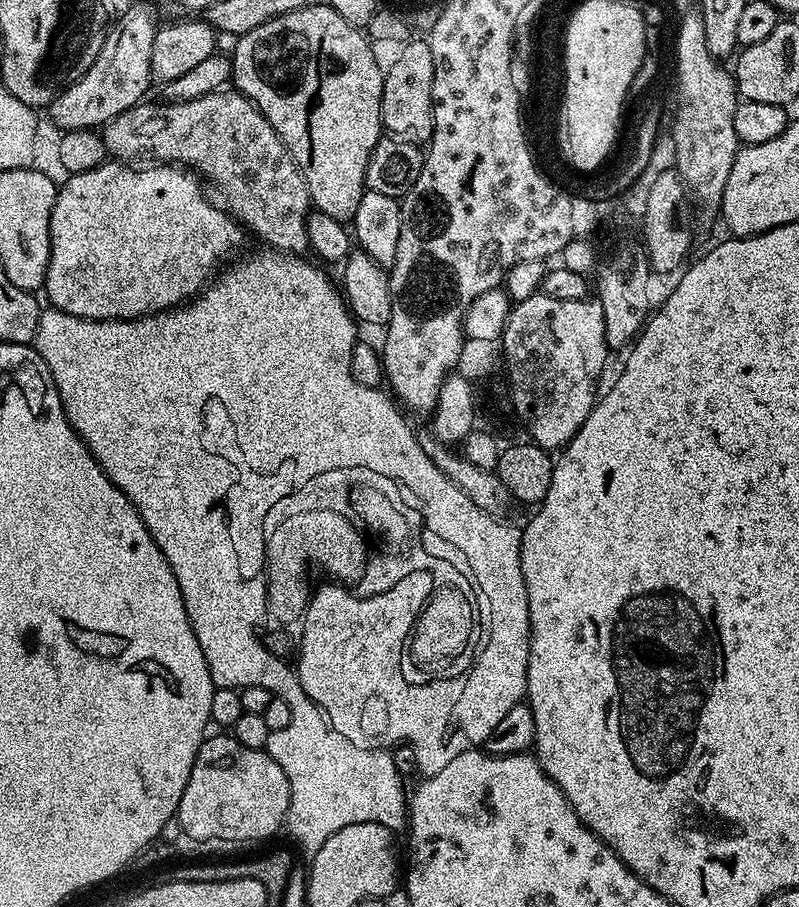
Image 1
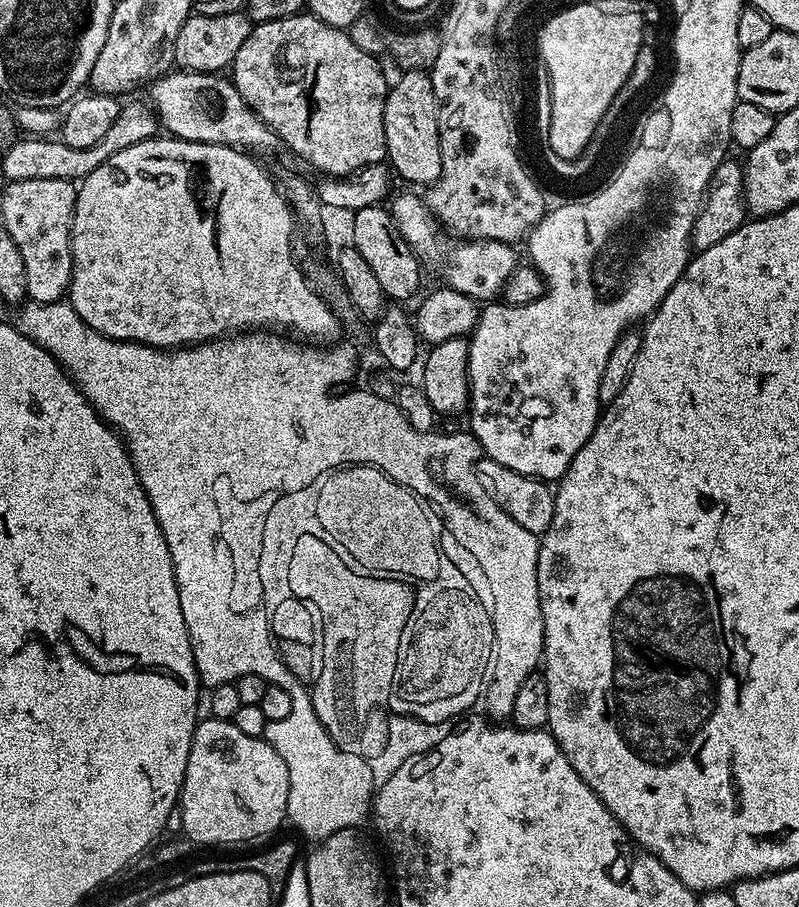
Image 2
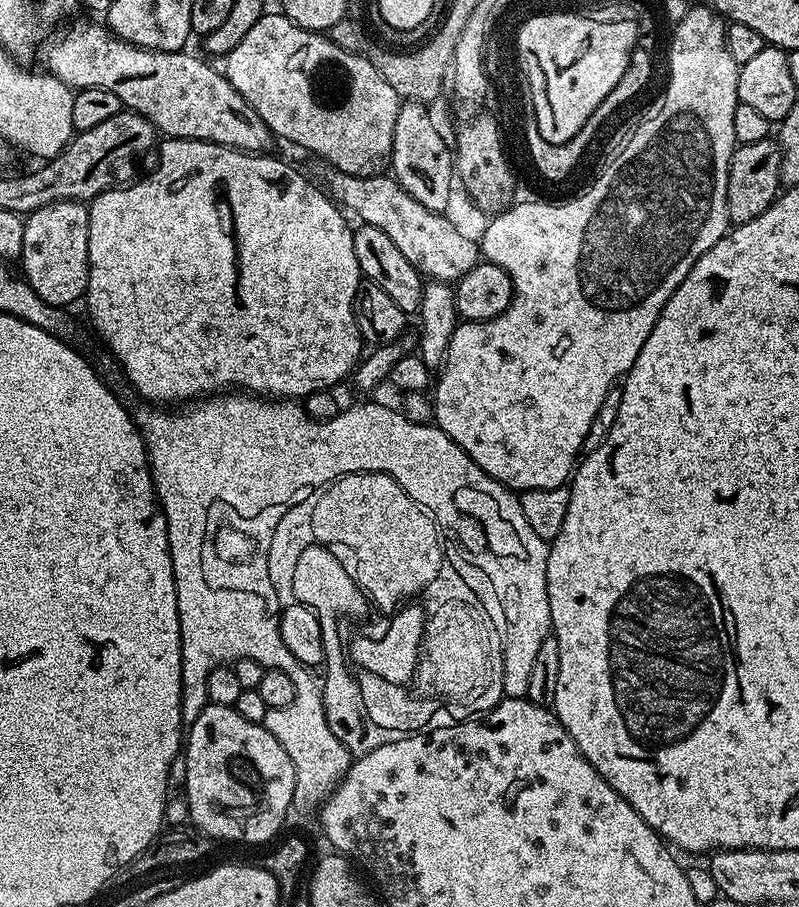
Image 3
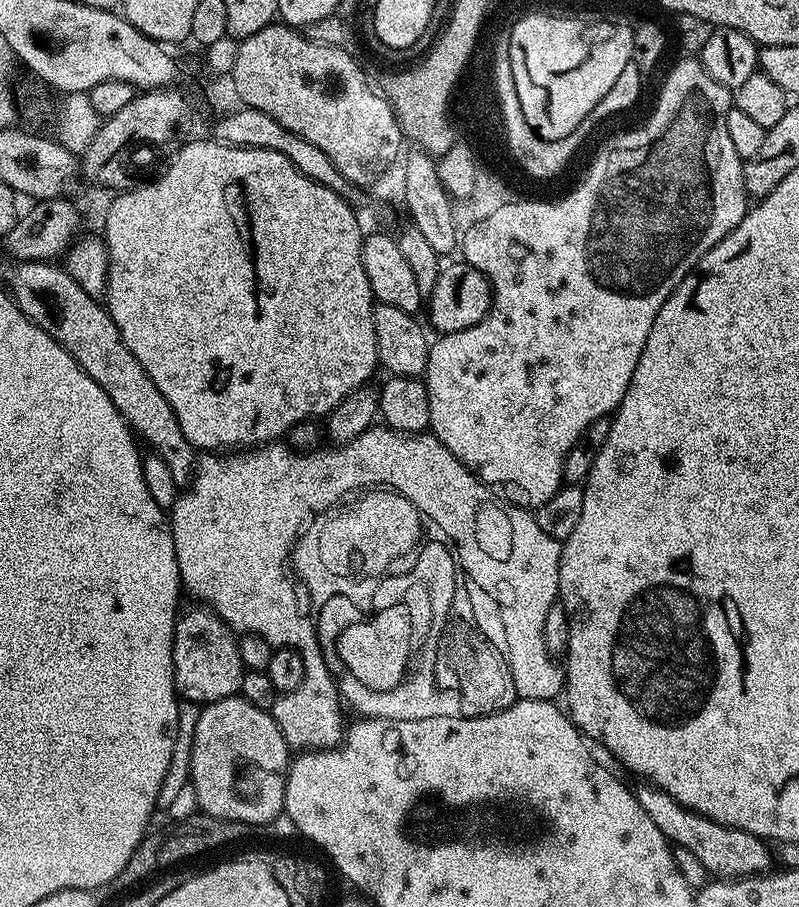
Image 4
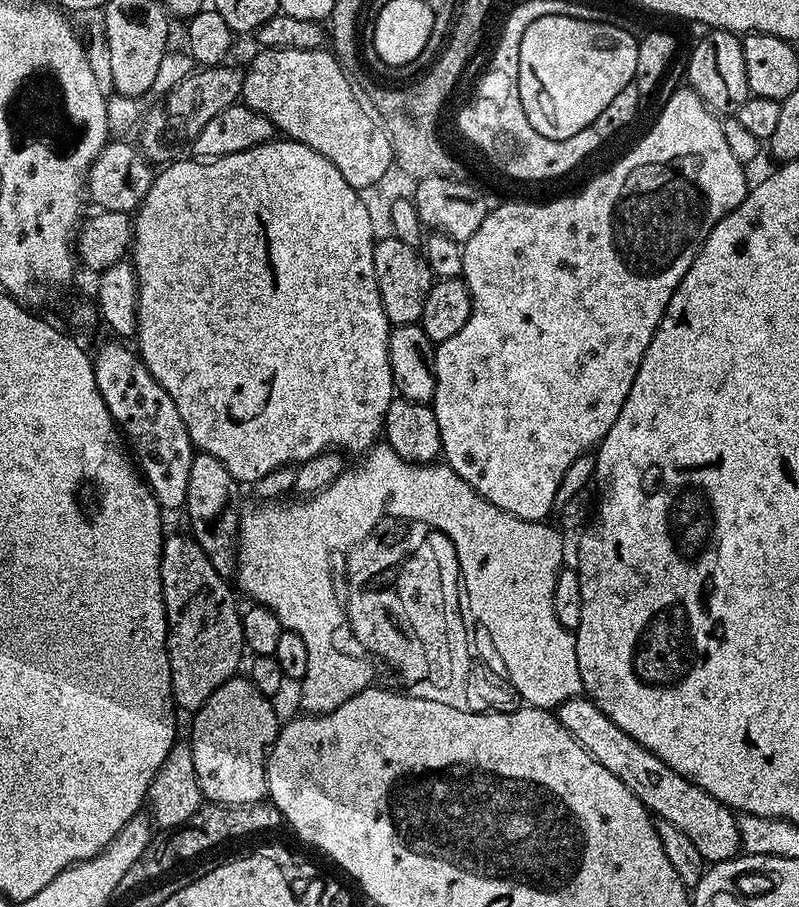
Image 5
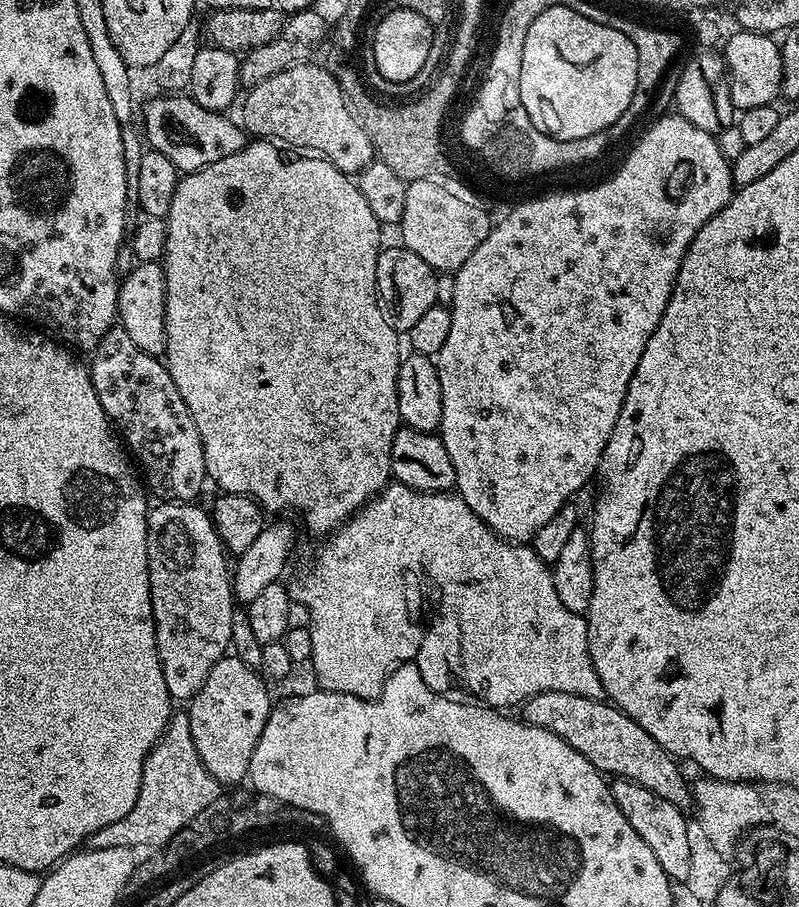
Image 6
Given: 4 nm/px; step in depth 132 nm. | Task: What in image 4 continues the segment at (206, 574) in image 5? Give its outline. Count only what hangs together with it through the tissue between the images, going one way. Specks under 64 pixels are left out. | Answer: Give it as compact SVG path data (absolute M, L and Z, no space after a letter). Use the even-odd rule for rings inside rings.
M196 606L193 612L188 612L185 616L183 613L177 619L176 633L172 636L172 661L174 662L174 682L180 700L188 700L192 704L203 706L239 693L246 669L238 654L237 639L237 633L233 632L215 612L205 610L203 607Z

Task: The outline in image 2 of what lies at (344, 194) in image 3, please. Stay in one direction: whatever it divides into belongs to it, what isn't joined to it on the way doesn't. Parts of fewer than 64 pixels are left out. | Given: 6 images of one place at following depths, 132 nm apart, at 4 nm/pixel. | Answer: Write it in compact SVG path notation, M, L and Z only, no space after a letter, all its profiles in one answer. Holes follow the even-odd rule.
M404 192L401 196L393 195L390 200L390 211L402 238L414 250L421 261L436 260L440 256L440 272L444 275L443 283L449 288L466 294L477 302L492 302L503 293L510 274L518 266L516 248L497 240L465 240L448 244L449 237L442 231L427 203L420 200L412 192Z

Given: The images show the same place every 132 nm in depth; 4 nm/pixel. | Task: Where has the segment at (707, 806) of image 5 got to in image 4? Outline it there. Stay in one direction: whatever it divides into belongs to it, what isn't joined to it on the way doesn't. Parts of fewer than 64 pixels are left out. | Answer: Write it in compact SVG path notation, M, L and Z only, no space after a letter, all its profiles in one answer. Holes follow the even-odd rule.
M644 782L641 785L641 788L635 789L635 793L642 810L646 810L650 822L654 822L654 826L658 826L658 830L662 830L665 838L676 848L692 851L701 860L702 866L706 866L709 877L735 880L767 873L773 867L773 849L772 852L768 849L771 847L761 836L755 836L746 830L722 826L718 822L682 806L674 798L670 798L670 794L654 787L653 784Z

